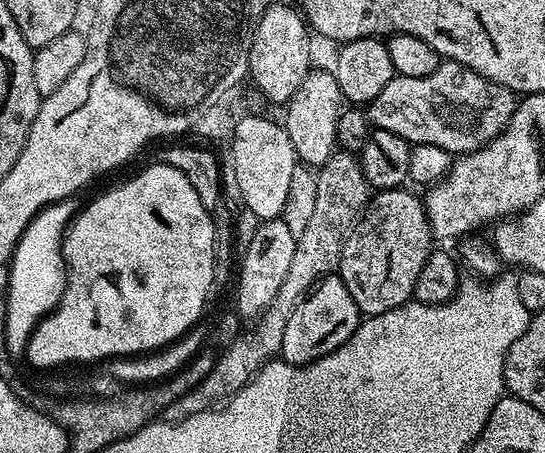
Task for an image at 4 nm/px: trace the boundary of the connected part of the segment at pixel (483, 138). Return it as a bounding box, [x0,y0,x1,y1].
[368,61,516,157]

